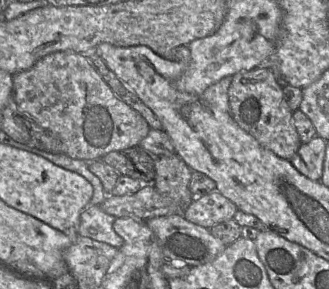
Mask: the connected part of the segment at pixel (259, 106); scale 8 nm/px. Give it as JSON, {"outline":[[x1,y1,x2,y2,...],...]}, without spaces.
{"outline":[[269,63,234,74,228,96,230,113,239,127,252,135,263,147,290,161,302,142,293,124,293,111,285,100,282,84]]}

